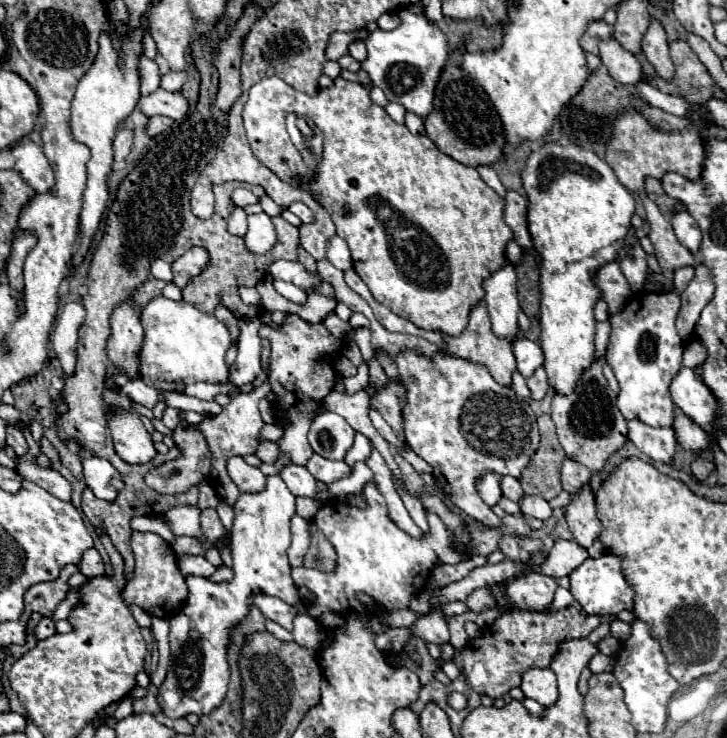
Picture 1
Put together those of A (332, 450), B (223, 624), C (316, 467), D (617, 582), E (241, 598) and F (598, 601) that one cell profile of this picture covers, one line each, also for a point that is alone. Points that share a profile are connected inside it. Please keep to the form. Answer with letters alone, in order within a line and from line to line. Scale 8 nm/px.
A
B E
C
D F

